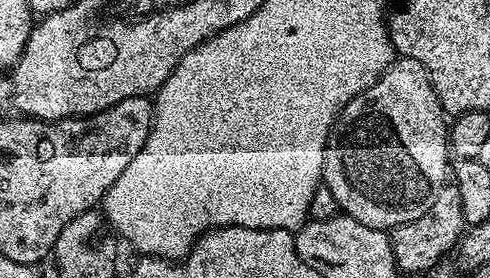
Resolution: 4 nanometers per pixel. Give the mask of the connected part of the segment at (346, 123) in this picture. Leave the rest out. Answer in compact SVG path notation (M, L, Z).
M398 57L371 87L361 91L352 101L348 101L348 105L339 113L338 120L334 123L326 142L324 165L322 166L322 183L328 189L332 189L339 208L356 221L360 221L360 225L368 225L377 231L389 232L408 221L416 221L416 217L420 217L422 214L428 213L428 209L432 209L436 197L440 197L440 189L448 186L448 164L451 159L452 152L448 146L448 119L436 97L436 89L432 85L429 73L424 69L424 65L420 65L420 61Z

